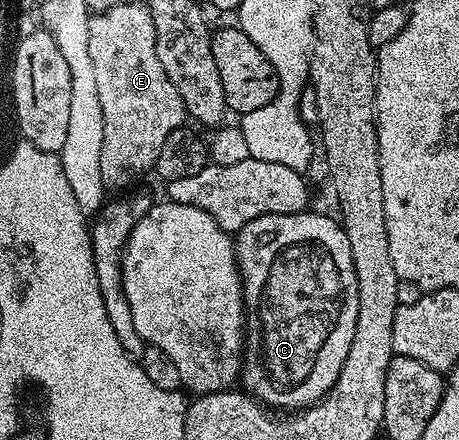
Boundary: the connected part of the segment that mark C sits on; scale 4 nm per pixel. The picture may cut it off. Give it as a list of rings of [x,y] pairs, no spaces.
[[[305,212],[303,214],[267,214],[266,216],[258,216],[254,220],[250,220],[250,224],[246,224],[241,230],[235,231],[234,241],[236,243],[236,263],[240,268],[240,278],[244,281],[244,357],[242,359],[242,386],[247,393],[251,394],[257,402],[265,407],[271,408],[276,412],[295,412],[305,410],[307,406],[312,406],[315,402],[320,401],[330,392],[330,388],[334,388],[334,384],[338,380],[338,376],[342,372],[342,364],[346,364],[346,355],[350,352],[350,344],[354,344],[354,324],[358,320],[358,280],[354,276],[354,260],[350,256],[350,240],[346,240],[346,232],[343,225],[335,217],[327,218],[324,214],[312,214],[313,212]]]

